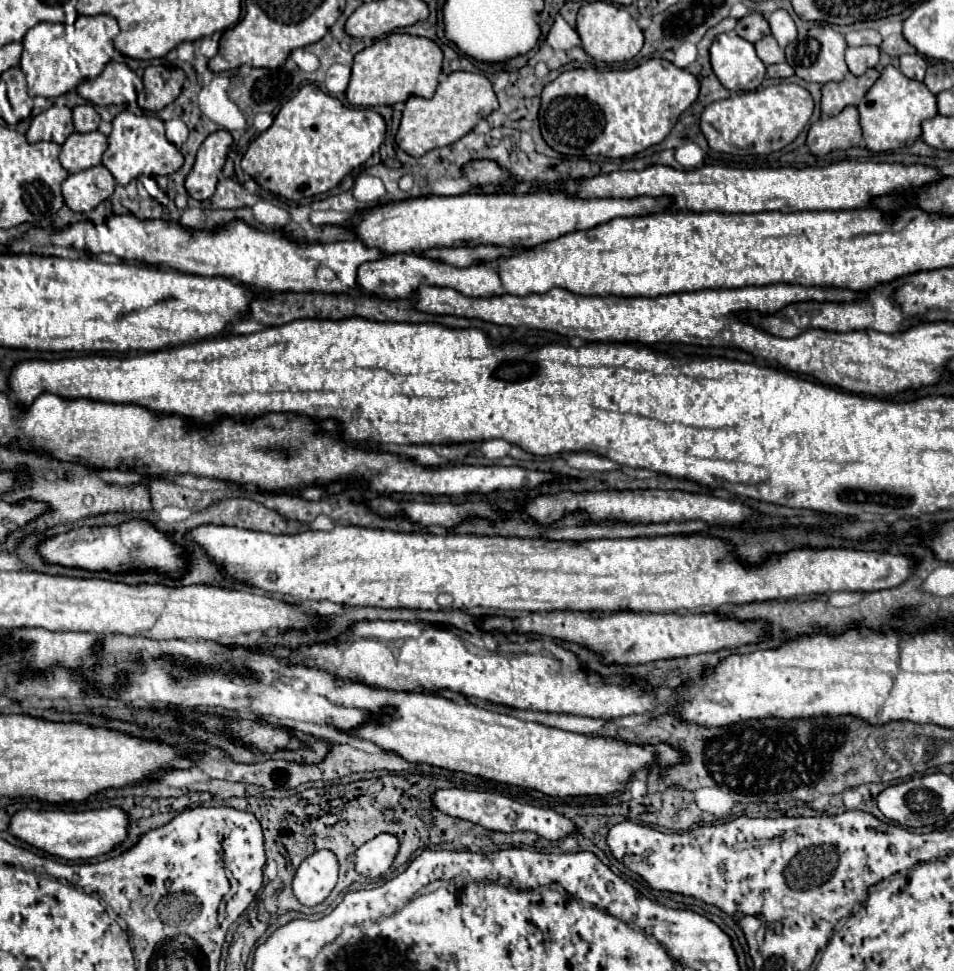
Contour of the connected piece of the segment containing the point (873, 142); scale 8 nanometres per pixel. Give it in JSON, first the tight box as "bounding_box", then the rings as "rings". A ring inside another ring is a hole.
{"bounding_box":[857,65,937,153],"rings":[[[887,65],[881,71],[877,83],[867,91],[863,101],[857,105],[857,111],[867,149],[871,153],[881,153],[913,145],[921,137],[921,123],[937,115],[937,99],[925,87],[925,83],[907,79],[897,67]]]}

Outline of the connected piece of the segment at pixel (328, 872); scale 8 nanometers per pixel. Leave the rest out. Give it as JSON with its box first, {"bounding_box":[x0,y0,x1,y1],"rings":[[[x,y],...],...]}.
{"bounding_box":[293,851,339,907],"rings":[[[315,851],[297,869],[293,877],[293,895],[305,907],[323,903],[337,883],[339,863],[331,851]]]}

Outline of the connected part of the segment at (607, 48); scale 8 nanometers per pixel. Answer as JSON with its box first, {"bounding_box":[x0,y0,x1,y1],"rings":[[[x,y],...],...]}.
{"bounding_box":[577,1,643,63],"rings":[[[593,1],[579,9],[577,15],[577,33],[583,41],[583,49],[595,61],[617,63],[635,57],[643,47],[643,31],[635,23],[635,19],[623,9],[609,1]]]}

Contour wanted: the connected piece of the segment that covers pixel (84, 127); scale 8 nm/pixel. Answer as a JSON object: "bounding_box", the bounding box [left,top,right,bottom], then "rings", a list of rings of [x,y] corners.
{"bounding_box":[73,103,101,133],"rings":[[[87,103],[87,105],[79,105],[73,109],[73,123],[75,123],[77,133],[89,133],[89,131],[97,131],[101,117],[93,109],[93,105]]]}

